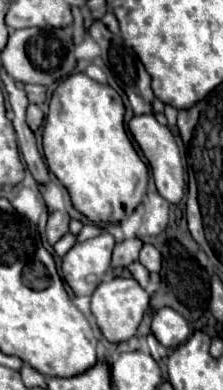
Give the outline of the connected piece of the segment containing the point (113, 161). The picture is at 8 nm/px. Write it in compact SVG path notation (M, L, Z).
M83 72L69 74L53 92L49 114L43 126L43 155L49 170L69 190L73 206L93 222L121 222L143 200L149 180L147 164L139 158L125 132L125 106L121 96L109 86L91 80Z

